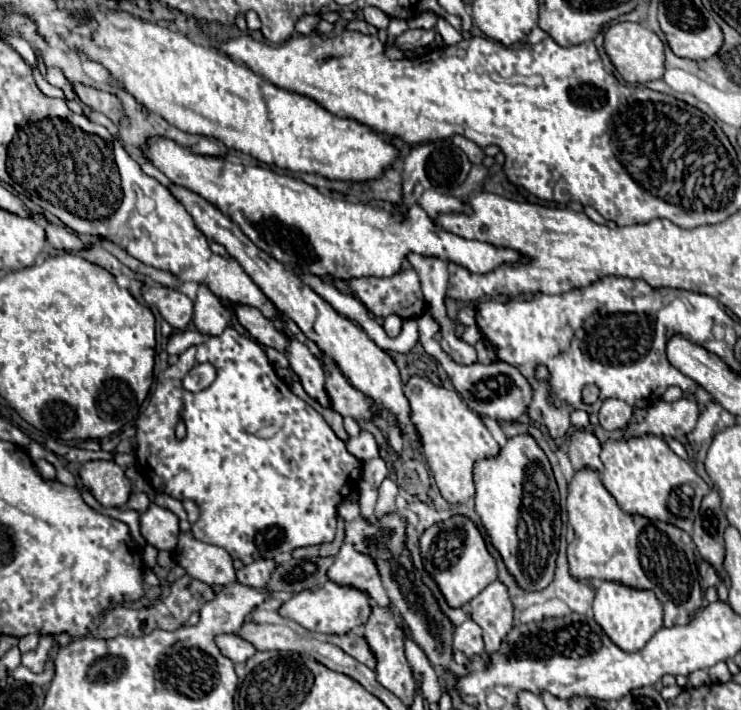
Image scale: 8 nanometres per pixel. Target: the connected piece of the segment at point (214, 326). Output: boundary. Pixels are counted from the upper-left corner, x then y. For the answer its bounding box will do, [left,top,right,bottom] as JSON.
[193,285,233,335]

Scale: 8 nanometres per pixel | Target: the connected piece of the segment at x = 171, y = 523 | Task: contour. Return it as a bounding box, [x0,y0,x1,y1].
[141,503,179,551]

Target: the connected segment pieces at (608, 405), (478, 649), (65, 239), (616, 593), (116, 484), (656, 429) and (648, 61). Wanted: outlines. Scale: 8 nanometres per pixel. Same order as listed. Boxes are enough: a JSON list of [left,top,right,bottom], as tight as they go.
[[599,399,633,429],[455,619,483,657],[47,223,85,251],[593,581,663,651],[79,461,131,507],[645,397,699,439],[605,23,665,83]]

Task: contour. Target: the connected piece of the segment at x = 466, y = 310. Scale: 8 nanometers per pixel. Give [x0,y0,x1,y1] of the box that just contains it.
[456,307,475,326]

